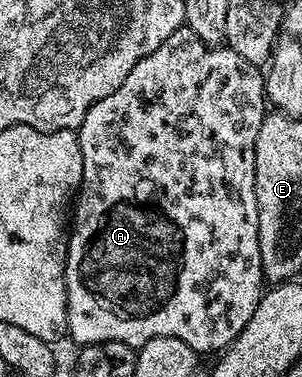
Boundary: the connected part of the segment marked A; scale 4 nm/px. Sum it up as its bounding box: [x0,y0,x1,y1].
[64,27,266,355]

